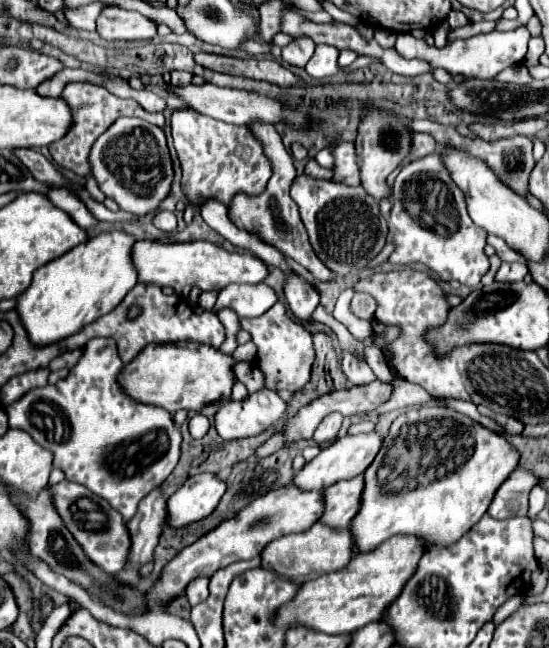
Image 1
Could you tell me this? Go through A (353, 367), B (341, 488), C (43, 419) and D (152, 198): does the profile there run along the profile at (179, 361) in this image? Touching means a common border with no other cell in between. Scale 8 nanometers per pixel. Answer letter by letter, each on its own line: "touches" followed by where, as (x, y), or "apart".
A: apart
B: apart
C: touches (136, 400)
D: apart

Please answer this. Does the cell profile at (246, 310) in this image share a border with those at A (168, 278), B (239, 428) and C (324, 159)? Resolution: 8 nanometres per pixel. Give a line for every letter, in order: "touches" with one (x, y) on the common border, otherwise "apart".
A: touches (241, 283)
B: apart
C: apart

